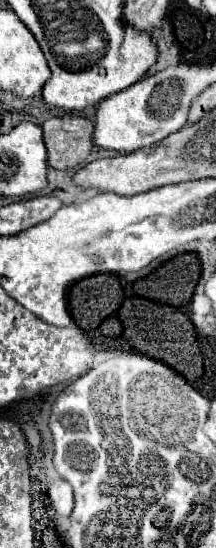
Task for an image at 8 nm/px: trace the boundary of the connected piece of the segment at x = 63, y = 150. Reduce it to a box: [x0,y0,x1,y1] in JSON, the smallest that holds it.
[43,116,93,170]

